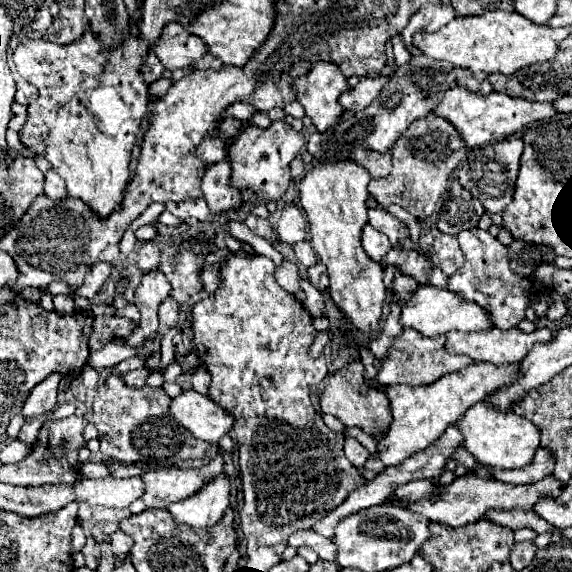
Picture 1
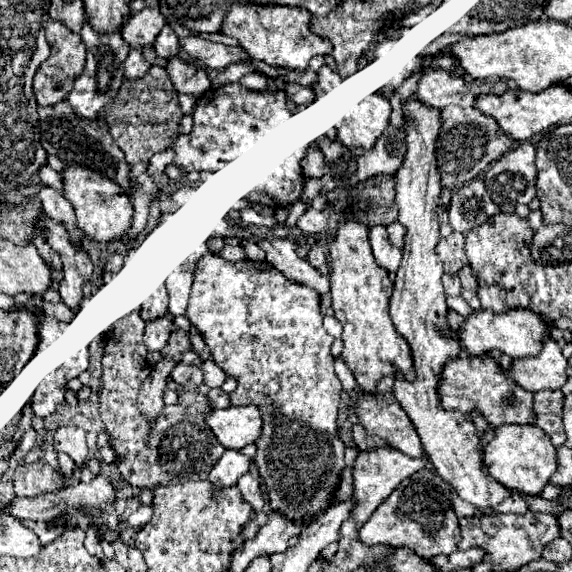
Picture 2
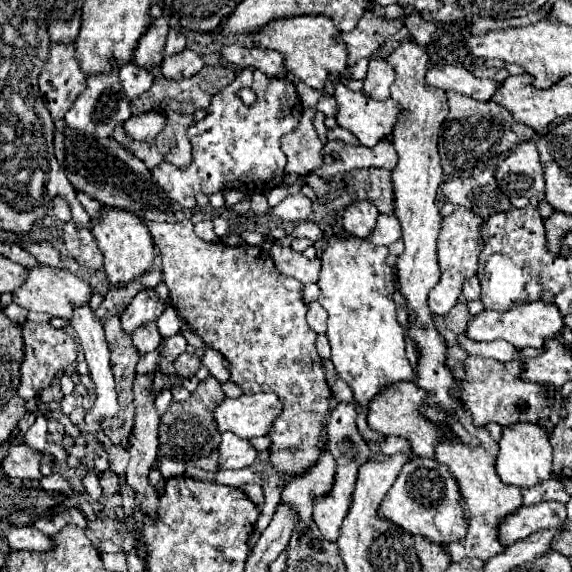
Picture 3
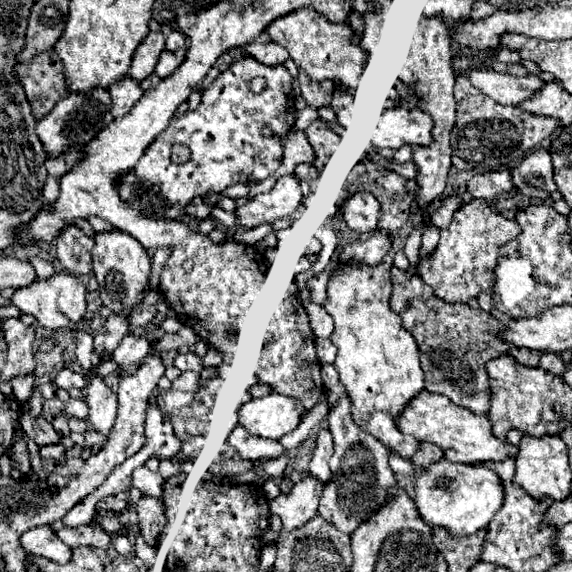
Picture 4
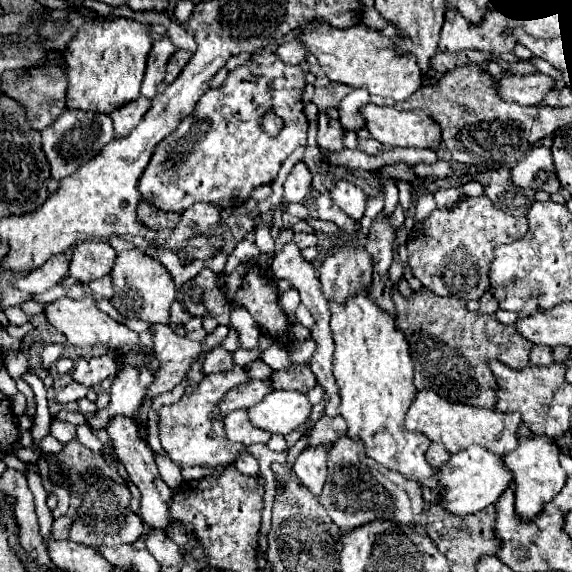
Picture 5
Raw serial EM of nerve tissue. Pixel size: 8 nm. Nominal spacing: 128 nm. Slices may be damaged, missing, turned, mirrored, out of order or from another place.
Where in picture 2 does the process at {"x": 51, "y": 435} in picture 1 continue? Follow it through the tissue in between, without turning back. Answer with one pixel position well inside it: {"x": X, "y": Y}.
{"x": 31, "y": 480}

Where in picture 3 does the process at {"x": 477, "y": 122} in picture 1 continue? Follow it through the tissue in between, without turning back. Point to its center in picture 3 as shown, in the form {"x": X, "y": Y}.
{"x": 535, "y": 107}

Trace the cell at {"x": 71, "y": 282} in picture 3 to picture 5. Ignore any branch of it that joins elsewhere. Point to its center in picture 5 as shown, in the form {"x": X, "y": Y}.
{"x": 84, "y": 325}

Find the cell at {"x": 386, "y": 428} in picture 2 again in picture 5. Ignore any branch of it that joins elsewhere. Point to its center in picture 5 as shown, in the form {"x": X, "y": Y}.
{"x": 457, "y": 426}

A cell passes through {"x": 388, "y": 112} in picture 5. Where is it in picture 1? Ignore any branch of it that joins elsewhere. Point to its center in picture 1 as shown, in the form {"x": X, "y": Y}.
{"x": 318, "y": 93}

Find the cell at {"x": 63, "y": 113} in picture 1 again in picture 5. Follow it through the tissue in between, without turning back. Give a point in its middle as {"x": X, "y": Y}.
{"x": 143, "y": 289}

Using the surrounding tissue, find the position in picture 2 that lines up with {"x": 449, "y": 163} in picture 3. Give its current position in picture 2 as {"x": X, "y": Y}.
{"x": 454, "y": 168}

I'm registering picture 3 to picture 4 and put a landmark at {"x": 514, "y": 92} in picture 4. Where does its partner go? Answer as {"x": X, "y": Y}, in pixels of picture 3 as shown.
{"x": 507, "y": 89}

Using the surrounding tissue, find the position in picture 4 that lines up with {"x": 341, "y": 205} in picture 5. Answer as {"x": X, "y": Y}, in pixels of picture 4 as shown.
{"x": 349, "y": 208}

